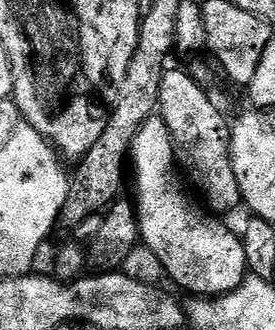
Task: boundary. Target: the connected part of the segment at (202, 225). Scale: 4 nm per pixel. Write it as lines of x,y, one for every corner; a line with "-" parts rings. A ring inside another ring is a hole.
153,116
145,120
145,124
141,124
141,132
137,132
131,145
129,166
133,171
133,178
135,174
133,205
139,216
139,237
142,245
157,252
157,260
161,260
166,277
172,278
177,285
184,286
184,291
192,295
218,296
231,293
241,285
249,274
242,237
236,231
234,234
223,223
226,221
220,220
187,195
187,190
179,179
180,171
177,169
177,155
169,132
169,124
165,124
163,118

